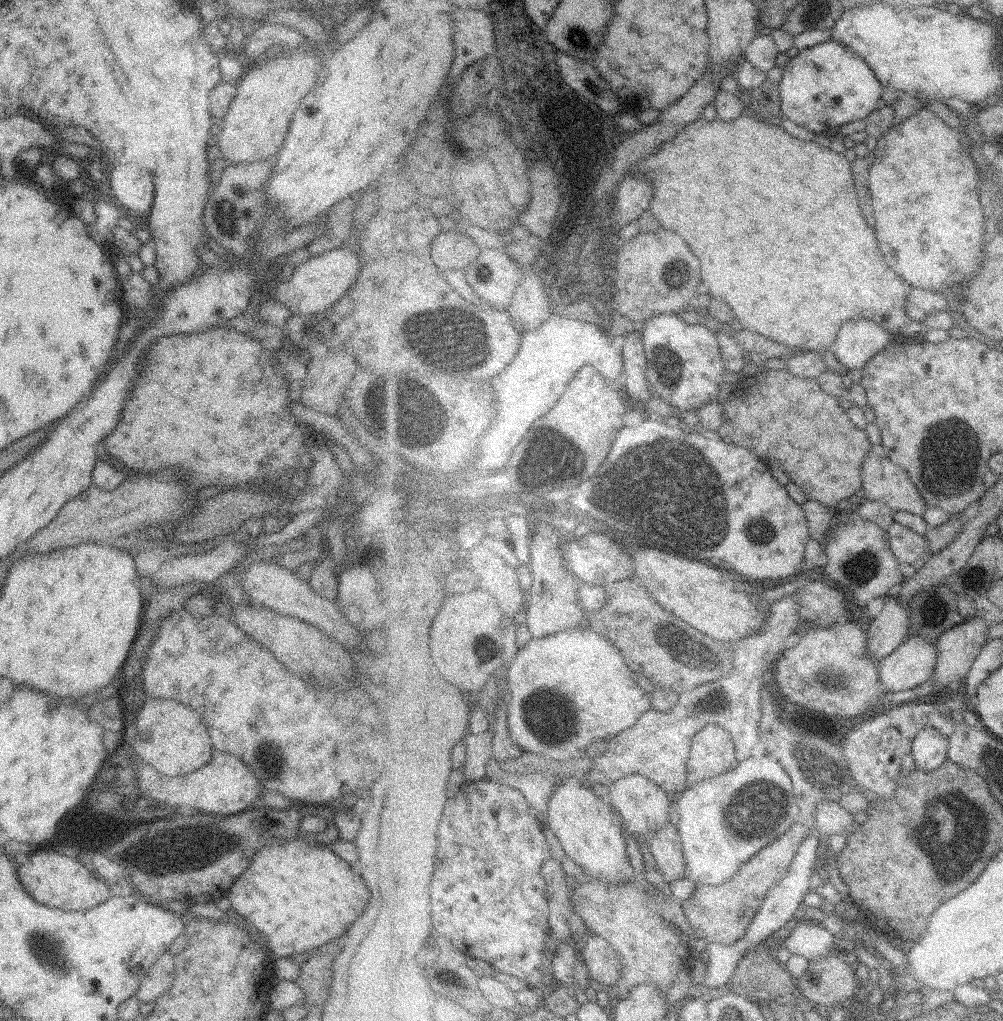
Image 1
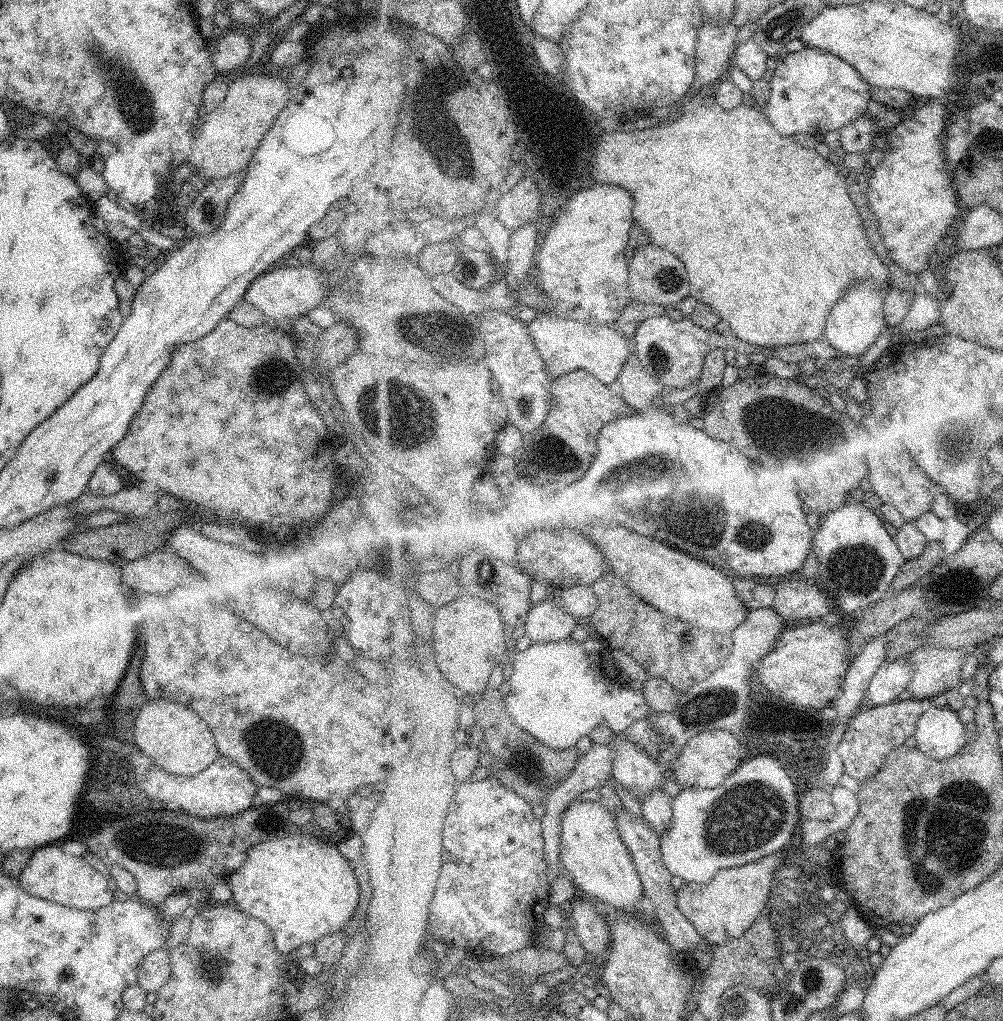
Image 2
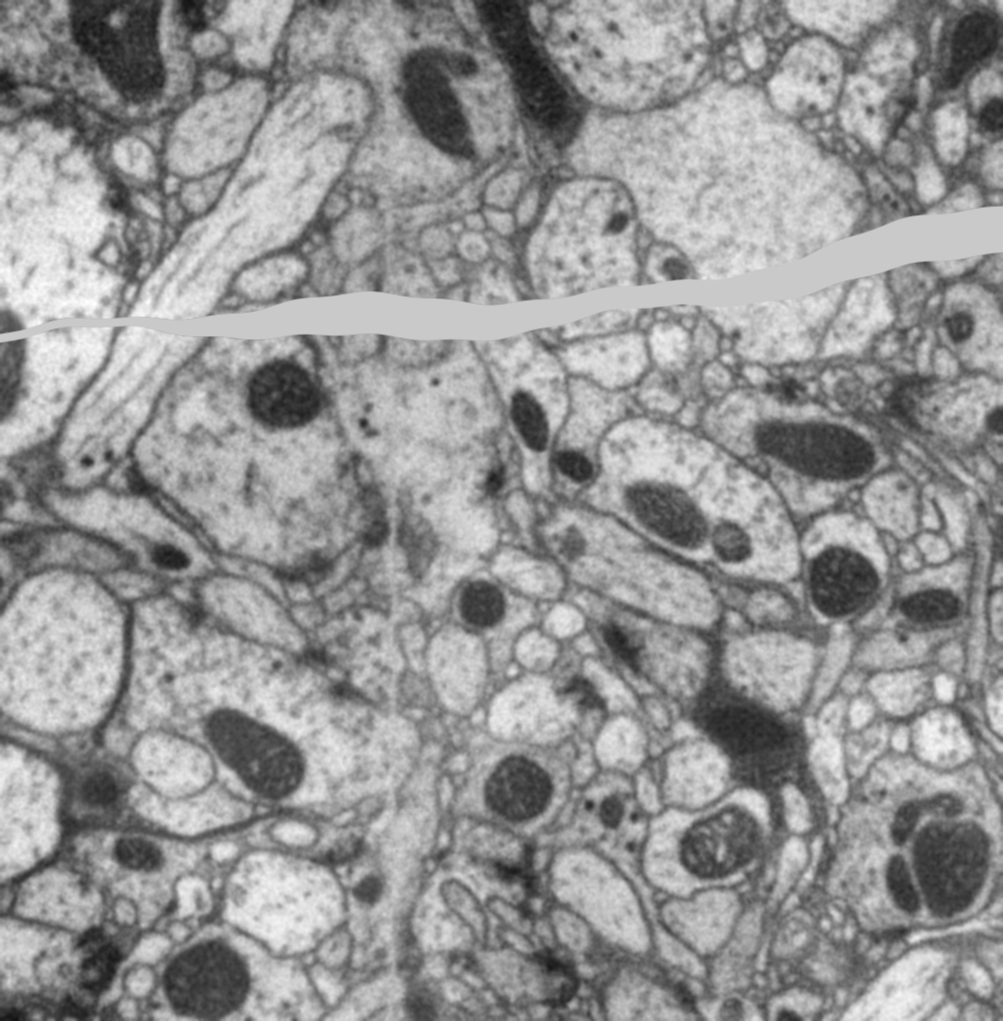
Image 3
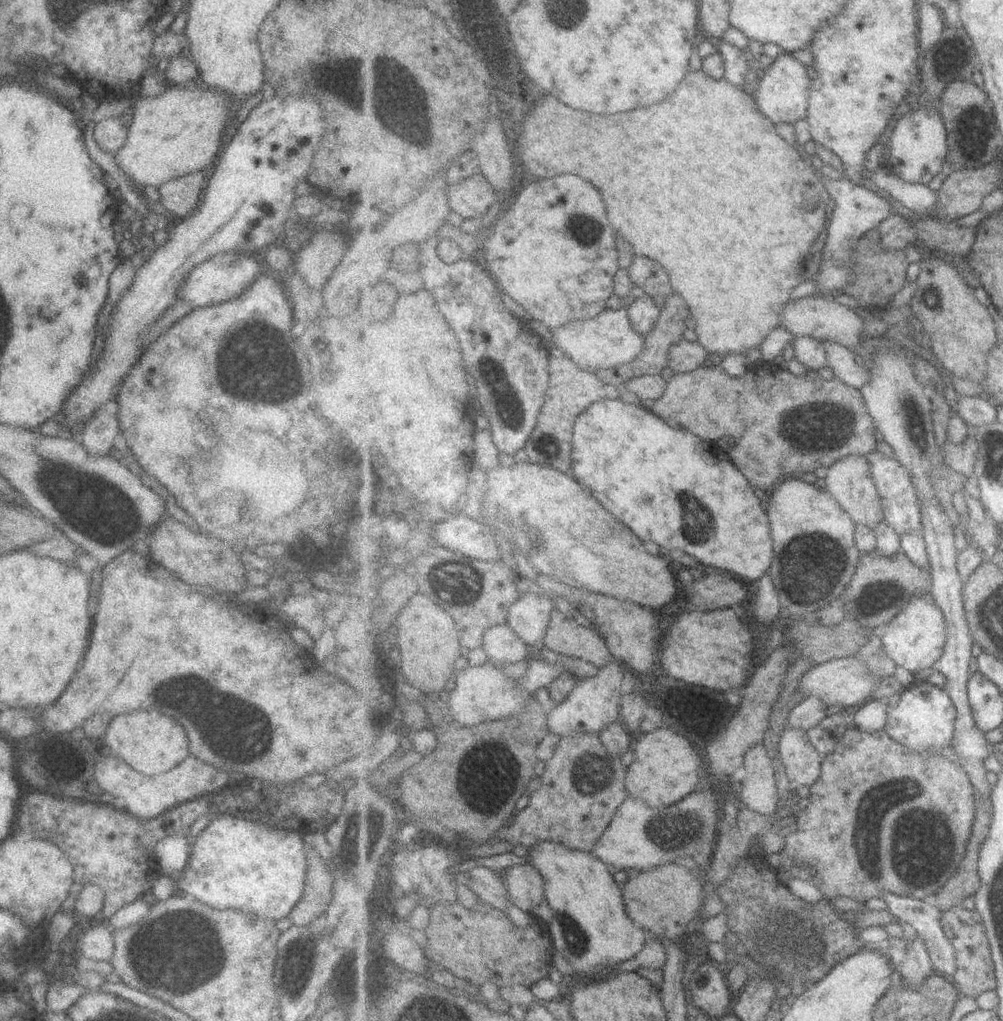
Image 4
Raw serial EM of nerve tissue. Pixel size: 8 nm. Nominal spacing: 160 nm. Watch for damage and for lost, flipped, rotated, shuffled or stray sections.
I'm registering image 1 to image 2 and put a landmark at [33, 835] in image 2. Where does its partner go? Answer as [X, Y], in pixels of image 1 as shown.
[26, 837]

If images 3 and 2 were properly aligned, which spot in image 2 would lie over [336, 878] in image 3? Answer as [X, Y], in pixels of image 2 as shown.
[341, 858]

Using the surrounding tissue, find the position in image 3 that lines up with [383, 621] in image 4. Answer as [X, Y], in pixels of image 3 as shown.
[412, 652]

